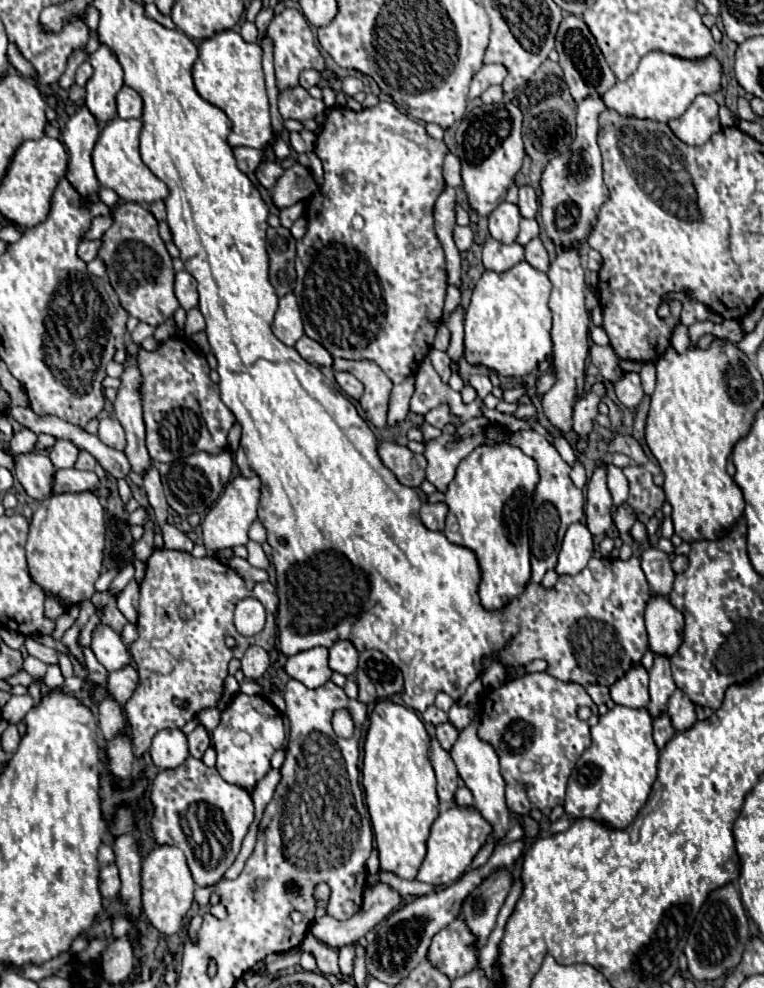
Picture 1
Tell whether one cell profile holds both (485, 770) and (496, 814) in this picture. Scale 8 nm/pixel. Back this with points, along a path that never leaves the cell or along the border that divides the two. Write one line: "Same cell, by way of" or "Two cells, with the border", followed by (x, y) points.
Same cell, by way of (486, 787), (489, 807)

